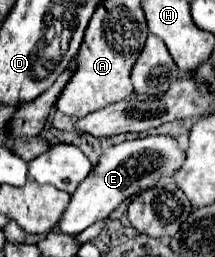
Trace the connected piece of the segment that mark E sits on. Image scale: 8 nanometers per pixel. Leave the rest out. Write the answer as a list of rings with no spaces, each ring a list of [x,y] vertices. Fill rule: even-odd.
[[[145,136],[135,140],[125,140],[107,148],[99,162],[93,166],[89,176],[73,192],[71,202],[59,222],[59,228],[65,234],[79,234],[87,226],[105,220],[121,202],[127,198],[155,186],[161,178],[179,170],[185,162],[185,152],[173,136]]]

